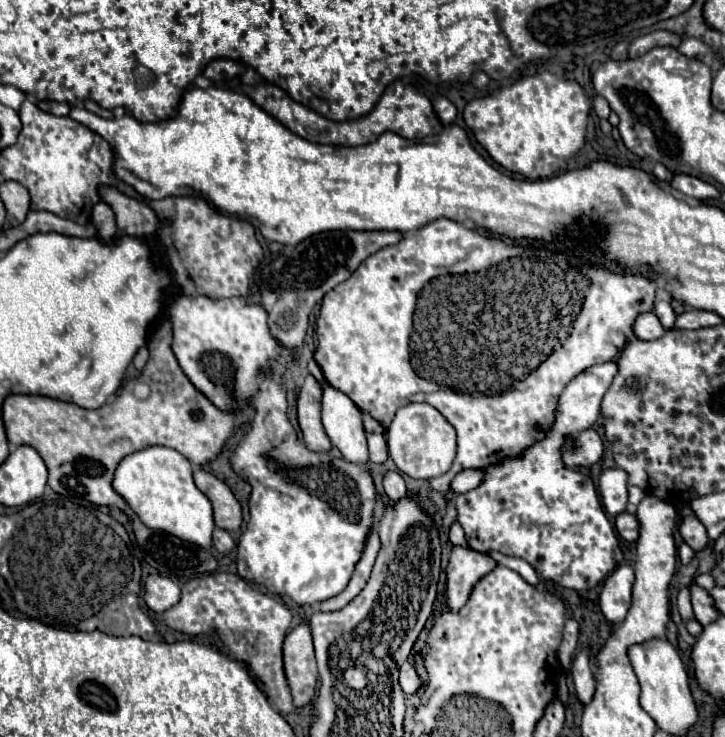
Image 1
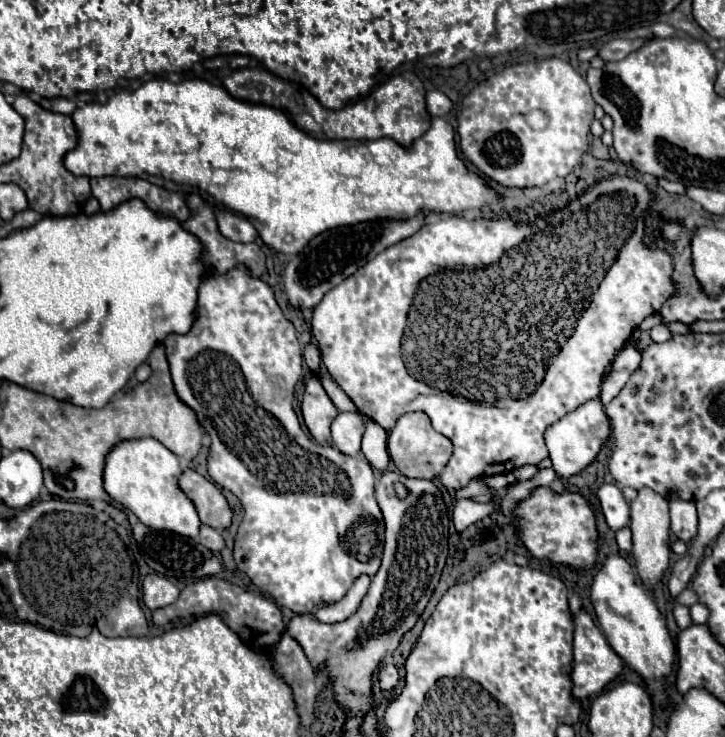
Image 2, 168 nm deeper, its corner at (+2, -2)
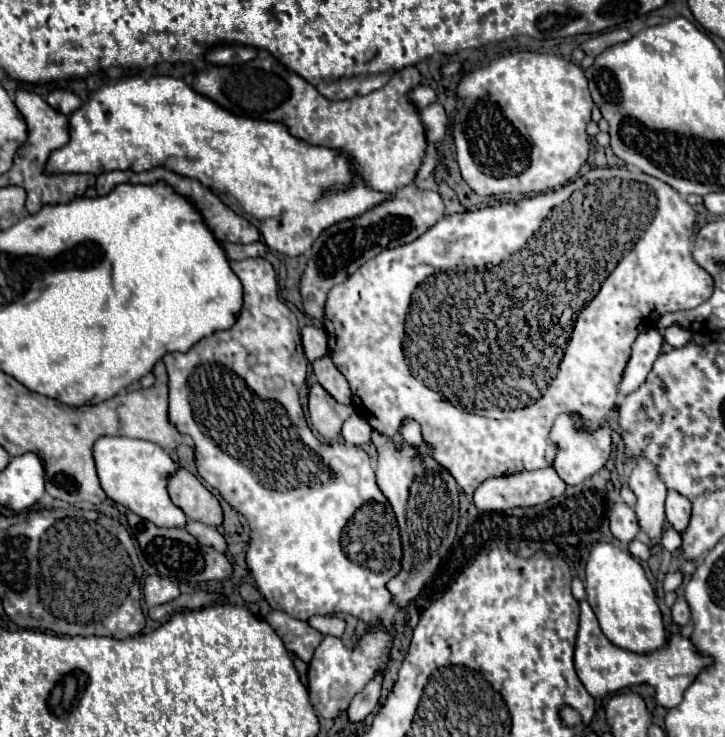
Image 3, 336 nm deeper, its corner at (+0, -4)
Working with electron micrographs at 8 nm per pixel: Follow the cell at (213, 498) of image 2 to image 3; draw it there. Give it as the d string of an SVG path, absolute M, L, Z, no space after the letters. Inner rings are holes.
M177 469L169 479L169 497L193 521L211 527L219 527L223 523L223 509L217 497L187 469Z

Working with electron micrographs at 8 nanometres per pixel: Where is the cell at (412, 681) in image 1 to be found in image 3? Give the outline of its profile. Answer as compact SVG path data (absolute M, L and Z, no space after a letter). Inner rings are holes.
M377 671L375 677L365 685L363 691L359 691L351 703L349 703L349 709L347 709L347 715L349 715L349 721L363 721L373 709L375 705L379 703L379 697L381 697L381 685L383 685L383 671Z

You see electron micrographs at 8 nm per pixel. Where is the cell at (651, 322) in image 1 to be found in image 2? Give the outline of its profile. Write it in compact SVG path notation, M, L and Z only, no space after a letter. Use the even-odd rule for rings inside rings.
M657 325L657 327L653 327L651 329L651 339L655 341L655 343L663 343L663 341L667 341L667 339L671 339L671 331L669 331L669 327L667 325Z

